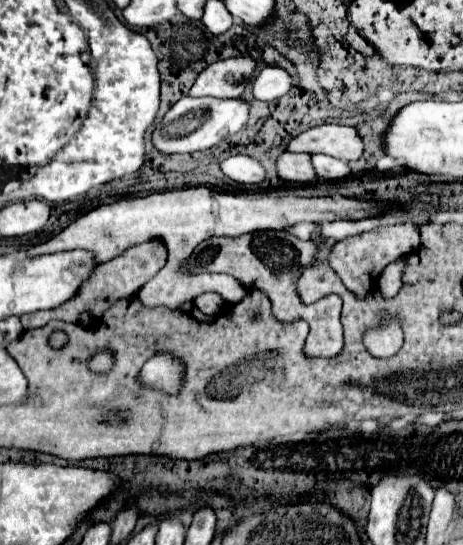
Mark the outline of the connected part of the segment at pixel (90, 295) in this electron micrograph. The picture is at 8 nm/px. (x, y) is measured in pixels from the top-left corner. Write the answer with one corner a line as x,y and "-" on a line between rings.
149,240
143,244
131,246
131,250
127,248
123,254
119,254
111,262
97,266
95,272
91,272
91,280
87,280
87,284
83,284
83,288
79,288
79,296
75,296
75,300
67,300
67,304
61,304
59,308
53,308
47,312
35,312
31,316
21,316
21,324
25,330
31,330
31,328
45,326
49,320
77,322
79,314
85,310
91,310
93,316
99,318
115,300
119,300
123,296
131,296
133,292
137,292
163,266
165,266
165,246
159,240

